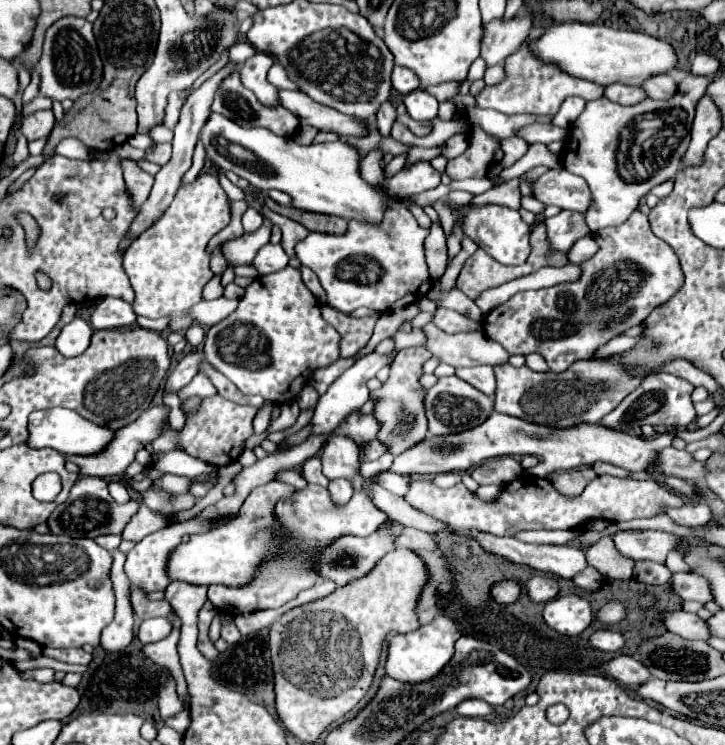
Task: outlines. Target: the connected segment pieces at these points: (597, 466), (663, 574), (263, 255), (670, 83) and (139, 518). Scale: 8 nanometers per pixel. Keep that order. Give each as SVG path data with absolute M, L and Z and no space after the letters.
M596 462L593 465L593 469L597 475L609 474L617 477L627 477L630 474L630 472L625 469L602 462Z
M652 561L635 562L633 575L638 581L649 585L662 585L671 578L671 573L664 564Z
M266 243L264 247L260 247L258 255L254 257L254 267L258 269L260 275L268 275L268 273L276 273L280 269L284 269L288 265L290 257L284 253L282 245L274 245L274 243Z
M654 75L644 83L644 87L652 99L670 99L678 91L678 83L670 75Z
M146 505L140 507L140 511L128 521L128 525L124 527L124 531L120 533L120 537L124 541L132 541L132 543L140 543L146 535L166 527L170 521L166 521L160 513L150 511Z

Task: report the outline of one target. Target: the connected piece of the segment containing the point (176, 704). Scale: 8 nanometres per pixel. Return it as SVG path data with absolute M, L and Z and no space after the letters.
M167 679L166 683L160 687L160 691L158 691L158 706L160 715L162 715L164 721L166 721L168 717L174 717L176 713L184 711L182 701L178 699L174 680Z

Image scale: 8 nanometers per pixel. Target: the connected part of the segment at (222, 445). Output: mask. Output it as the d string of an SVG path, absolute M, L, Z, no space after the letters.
M214 395L204 399L196 413L186 415L186 425L180 433L176 433L172 427L166 427L162 437L158 437L152 445L156 451L172 451L172 449L178 449L178 445L182 445L188 455L200 461L206 461L210 465L222 467L232 461L234 447L236 447L236 455L244 451L244 441L254 433L252 429L254 415L256 415L254 407L242 407L224 399L222 395Z

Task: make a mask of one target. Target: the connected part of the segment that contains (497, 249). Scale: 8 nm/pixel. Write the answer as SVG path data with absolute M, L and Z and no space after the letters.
M460 205L460 227L464 237L472 239L480 249L494 257L502 265L522 265L530 255L530 227L522 221L520 213L504 205Z

